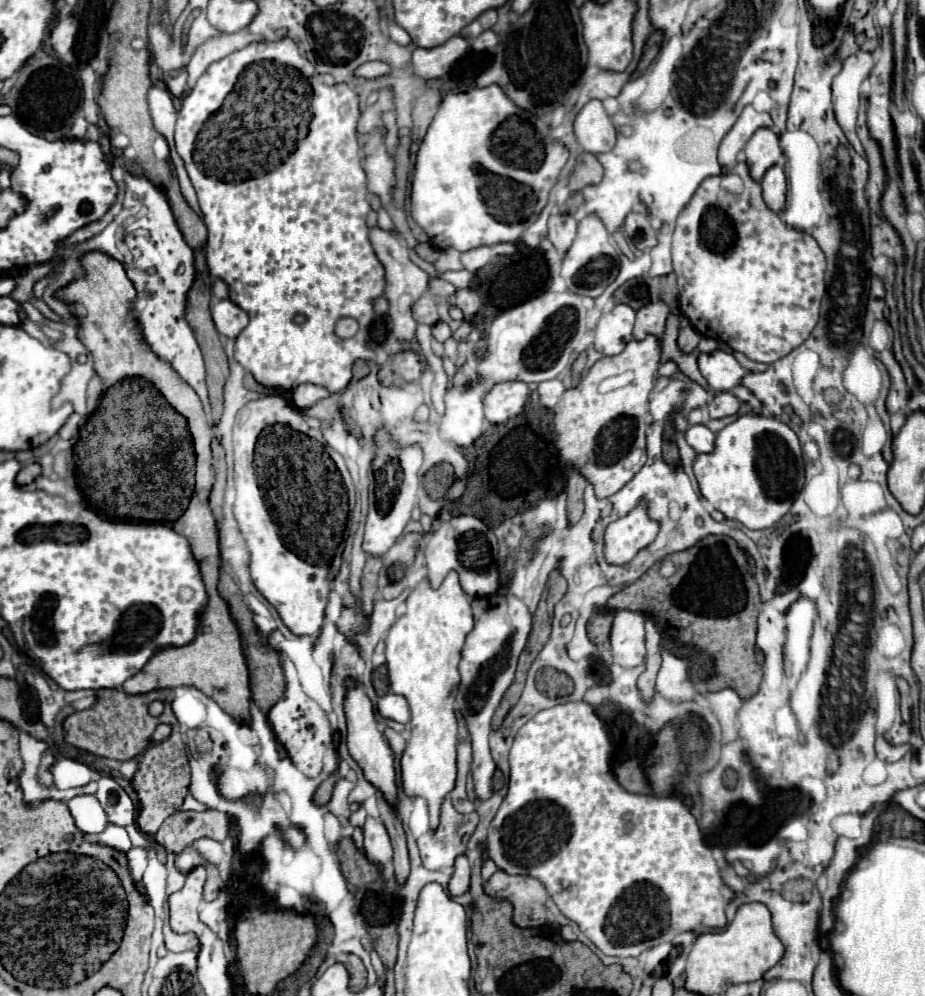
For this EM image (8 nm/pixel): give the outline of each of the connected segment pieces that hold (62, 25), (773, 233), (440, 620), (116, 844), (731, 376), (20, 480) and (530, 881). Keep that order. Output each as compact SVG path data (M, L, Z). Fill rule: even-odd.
M71 15L63 17L63 19L55 25L55 29L53 29L53 33L51 33L53 49L55 49L59 55L61 55L61 53L69 53L71 47L73 47L73 43L75 43L75 35L77 35L77 19L71 17Z
M739 163L733 173L743 179L745 187L741 193L719 193L709 189L707 181L703 181L695 197L687 203L687 209L677 217L671 257L679 285L679 309L699 335L723 341L753 361L771 363L797 349L817 323L819 303L825 295L825 255L811 235L787 227L779 215L765 205L761 185L749 177L745 163ZM725 215L733 225L725 225Z
M451 571L439 589L433 589L427 579L417 585L407 597L405 613L395 621L385 639L389 685L393 693L407 697L411 707L411 739L401 759L403 791L409 797L423 797L427 801L433 829L439 825L441 803L453 791L457 777L457 665L463 641L471 629L471 599L461 589L457 573Z
M107 823L107 827L101 833L83 833L83 839L101 847L115 849L119 853L127 853L131 849L131 841L125 827L119 827L115 823Z
M713 351L699 355L699 371L713 391L731 391L747 373L731 353Z
M31 463L31 465L23 467L23 469L17 473L15 483L17 483L17 485L29 485L37 475L41 475L41 467L39 467L37 463Z
M497 871L485 883L485 893L511 901L515 907L513 921L519 927L541 927L545 923L547 889L537 879Z

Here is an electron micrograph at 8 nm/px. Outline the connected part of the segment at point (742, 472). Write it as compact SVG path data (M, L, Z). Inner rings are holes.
M743 415L737 421L729 423L717 433L713 453L697 455L695 459L695 477L703 497L719 509L727 519L743 523L747 529L767 529L773 527L789 509L795 499L799 473L803 473L803 457L797 435L789 425L763 415Z

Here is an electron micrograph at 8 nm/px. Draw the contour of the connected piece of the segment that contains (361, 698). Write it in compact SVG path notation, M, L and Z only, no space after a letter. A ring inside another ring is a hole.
M357 683L347 685L347 699L345 699L345 715L347 715L347 747L351 757L359 763L363 769L367 781L371 781L385 799L395 805L397 801L397 787L395 787L395 769L393 769L393 751L385 739L385 735L379 731L375 723L375 713L369 697Z

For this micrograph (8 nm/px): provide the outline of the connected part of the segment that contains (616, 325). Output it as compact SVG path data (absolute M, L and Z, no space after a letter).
M615 305L613 311L599 317L593 329L593 345L601 355L617 355L633 339L635 311L629 305Z

